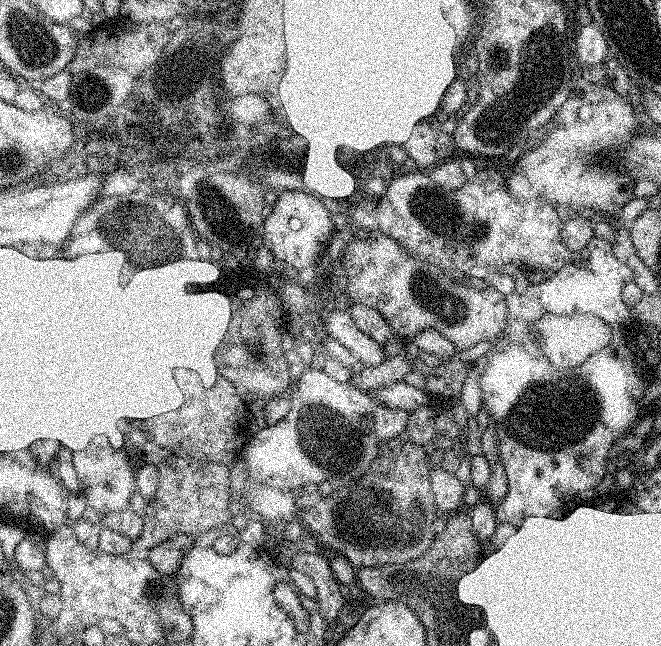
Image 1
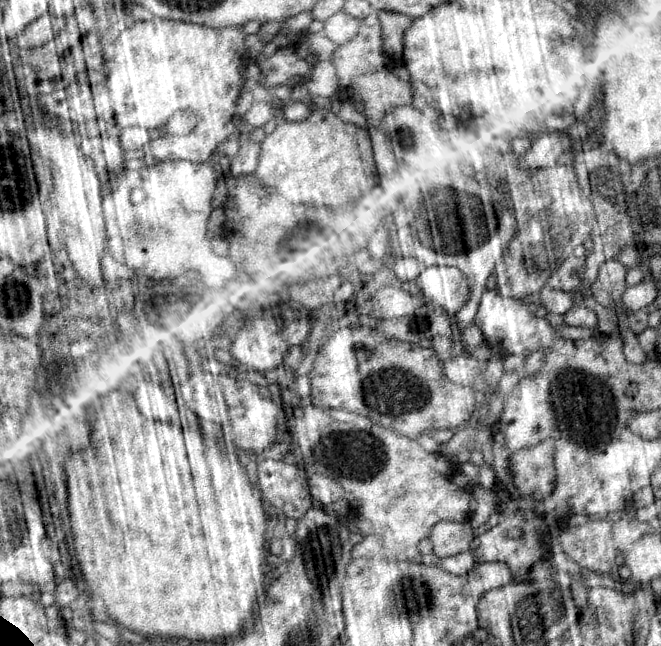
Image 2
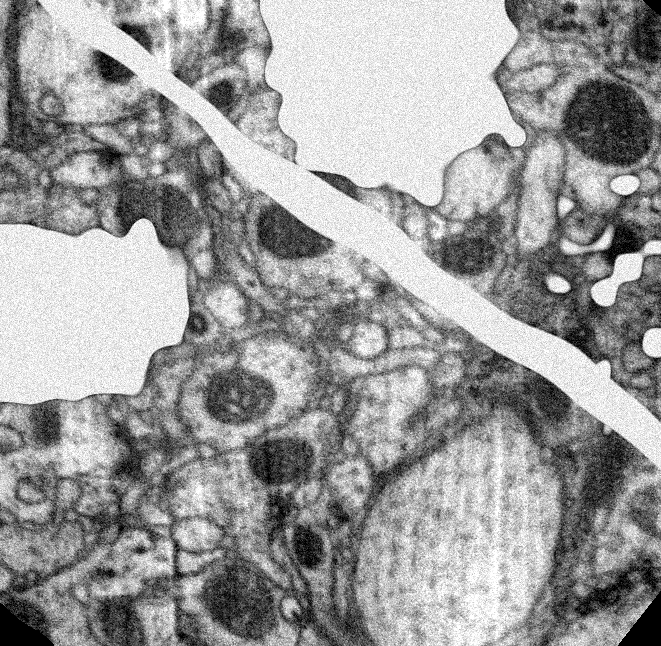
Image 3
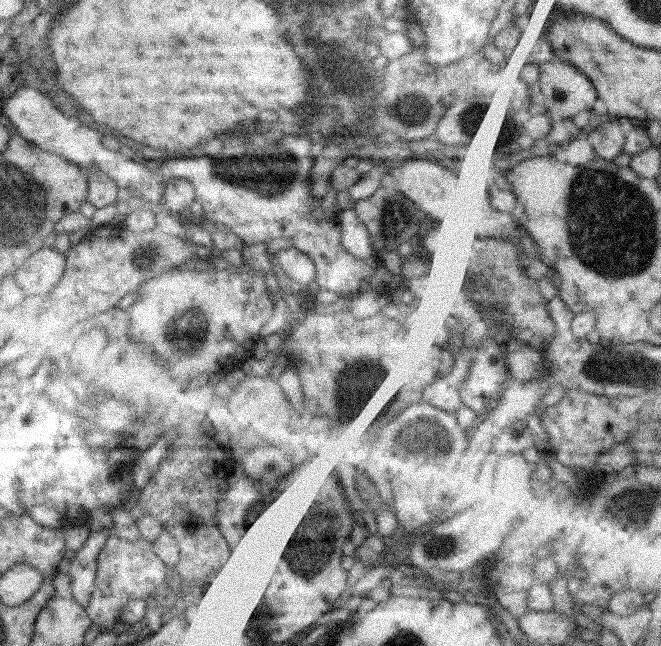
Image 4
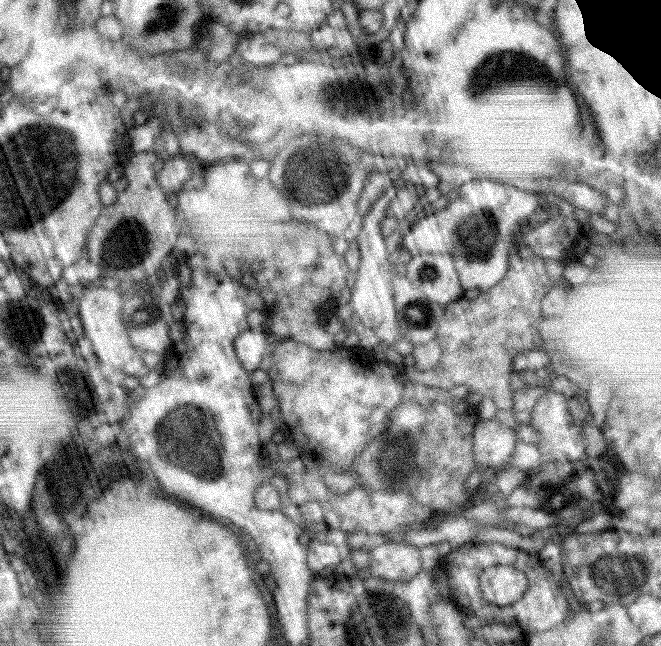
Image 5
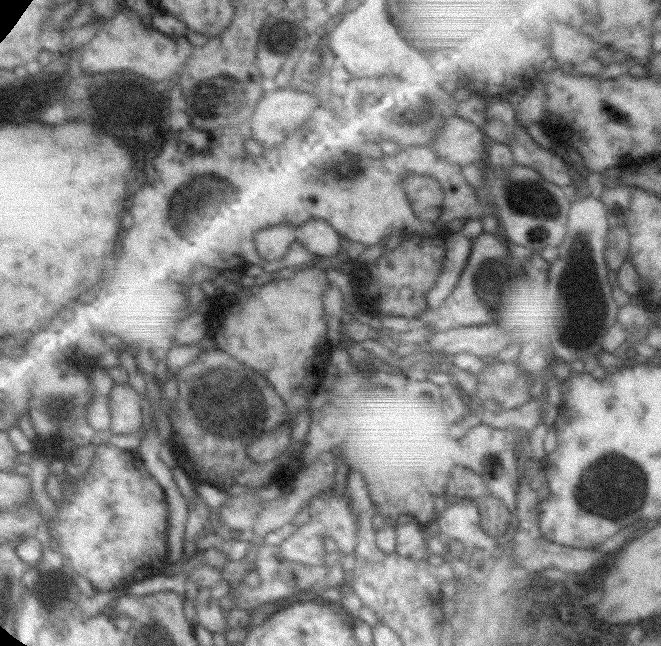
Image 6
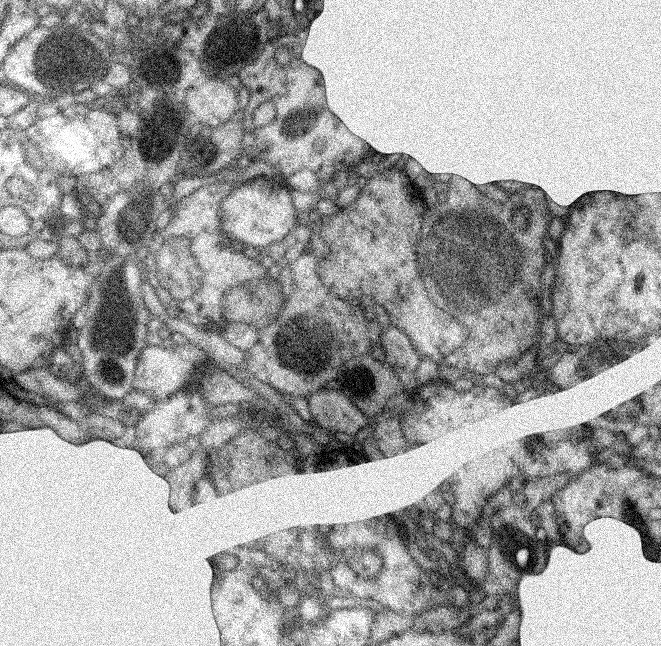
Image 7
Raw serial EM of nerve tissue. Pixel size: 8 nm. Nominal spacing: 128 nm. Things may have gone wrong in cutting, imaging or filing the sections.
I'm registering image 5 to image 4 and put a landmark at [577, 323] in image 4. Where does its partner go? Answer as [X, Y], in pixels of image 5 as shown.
[125, 143]

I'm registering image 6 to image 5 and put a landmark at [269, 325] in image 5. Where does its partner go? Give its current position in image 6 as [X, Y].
[341, 259]

